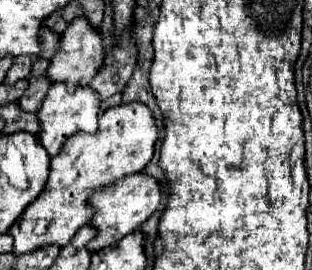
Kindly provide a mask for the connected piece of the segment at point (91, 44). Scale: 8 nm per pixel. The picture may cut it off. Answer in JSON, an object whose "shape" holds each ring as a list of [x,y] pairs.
{"shape":[[[78,18],[78,20],[72,20],[68,24],[68,28],[60,34],[58,52],[50,58],[50,66],[44,76],[50,78],[52,82],[64,82],[74,92],[76,86],[90,84],[90,80],[96,76],[96,72],[102,66],[102,58],[104,58],[104,50],[102,50],[100,32],[92,26],[88,26],[88,22],[84,22],[84,18]]]}

